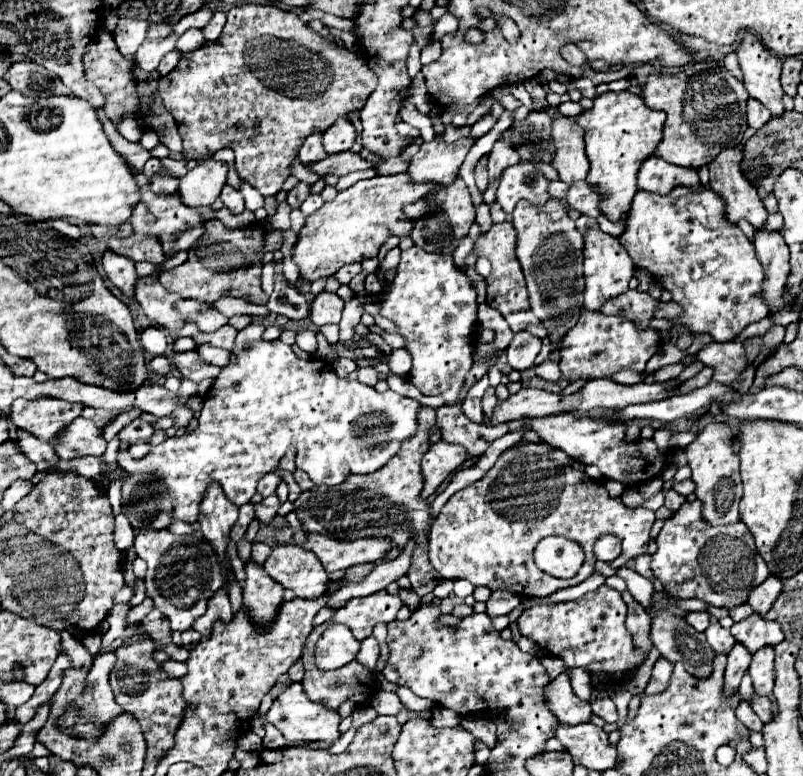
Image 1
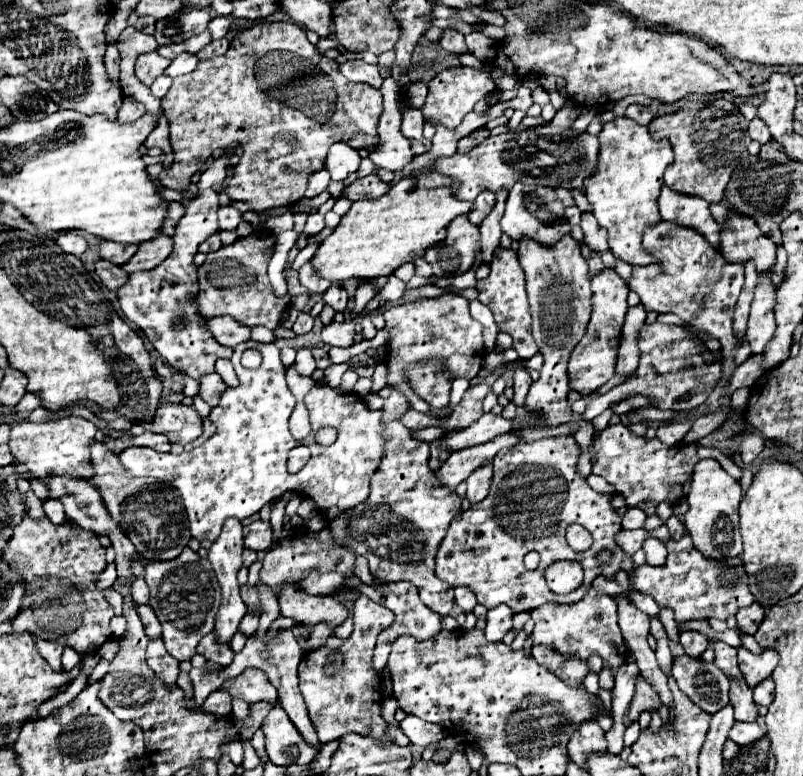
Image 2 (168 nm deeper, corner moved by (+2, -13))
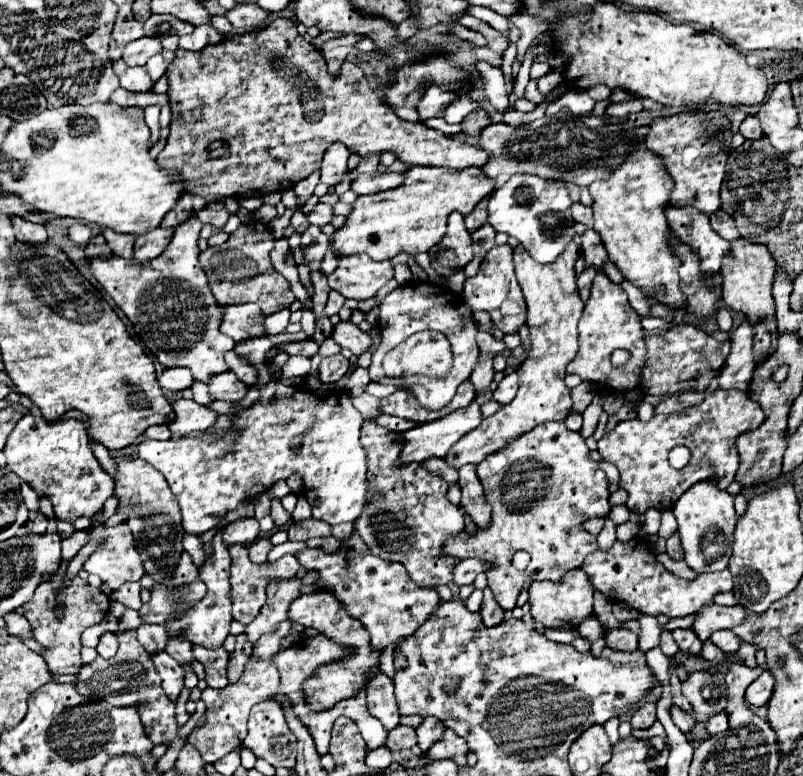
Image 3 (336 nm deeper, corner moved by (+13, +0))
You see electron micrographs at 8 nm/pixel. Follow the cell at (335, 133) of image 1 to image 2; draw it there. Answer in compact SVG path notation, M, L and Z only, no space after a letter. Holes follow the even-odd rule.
M334 143L328 151L326 159L326 169L332 175L332 181L344 181L348 175L356 173L360 167L360 155L356 149L344 145L344 143Z

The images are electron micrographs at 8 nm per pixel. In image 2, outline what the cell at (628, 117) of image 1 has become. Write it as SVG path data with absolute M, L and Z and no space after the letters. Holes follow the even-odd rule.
M618 117L602 127L598 133L602 143L598 155L598 173L584 181L586 197L594 207L594 217L600 227L608 231L610 251L616 259L628 265L650 265L656 263L642 247L644 227L656 225L662 221L656 207L660 195L660 185L664 185L664 171L674 163L674 153L668 141L654 141L648 133L648 127L638 125L628 117Z

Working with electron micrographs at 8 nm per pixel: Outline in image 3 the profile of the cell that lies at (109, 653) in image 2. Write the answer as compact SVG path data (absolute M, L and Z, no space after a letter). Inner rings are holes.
M105 632L97 644L97 652L103 658L111 658L117 652L117 638L113 632Z

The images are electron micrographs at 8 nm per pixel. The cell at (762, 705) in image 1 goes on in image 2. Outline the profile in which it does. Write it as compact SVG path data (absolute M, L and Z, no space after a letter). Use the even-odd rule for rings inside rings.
M730 679L730 703L734 707L736 721L756 721L758 707L752 699L752 689L744 679Z

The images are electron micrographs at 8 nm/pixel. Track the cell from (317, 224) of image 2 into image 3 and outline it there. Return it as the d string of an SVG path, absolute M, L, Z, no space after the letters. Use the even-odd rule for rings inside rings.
M319 202L319 204L317 204L311 212L307 212L305 216L307 216L309 224L313 224L313 226L323 226L323 224L329 224L333 212L331 212L331 206L329 206L329 204Z

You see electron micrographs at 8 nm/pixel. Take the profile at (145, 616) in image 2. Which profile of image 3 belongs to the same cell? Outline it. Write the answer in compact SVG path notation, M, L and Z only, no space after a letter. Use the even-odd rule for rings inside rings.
M141 624L137 628L137 638L149 654L153 650L165 648L165 630L161 630L161 626L157 626L157 624Z

